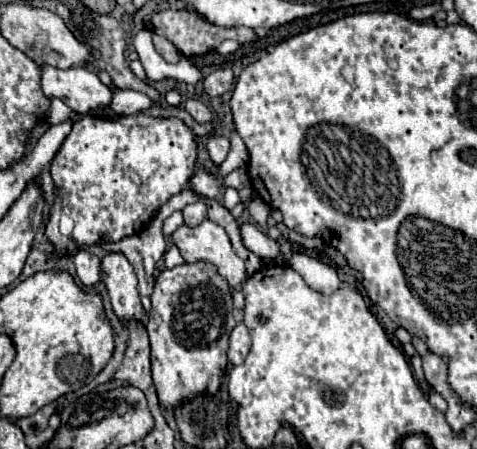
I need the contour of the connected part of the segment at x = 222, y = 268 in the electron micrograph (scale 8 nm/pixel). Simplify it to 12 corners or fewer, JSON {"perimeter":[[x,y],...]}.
{"perimeter":[[207,219],[171,235],[187,263],[213,263],[231,287],[247,279],[225,229]]}

